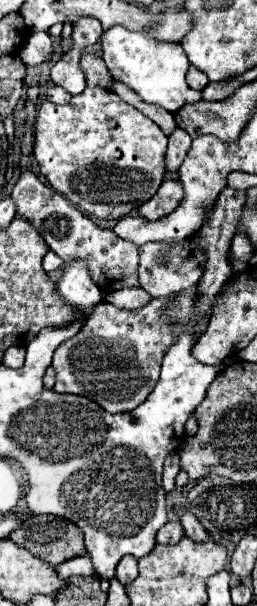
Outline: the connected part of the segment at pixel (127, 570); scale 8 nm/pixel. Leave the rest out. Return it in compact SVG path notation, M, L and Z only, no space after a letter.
M124 556L116 568L116 580L122 586L128 586L136 576L138 576L138 560L134 560L132 556Z

